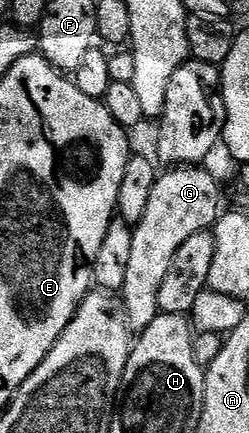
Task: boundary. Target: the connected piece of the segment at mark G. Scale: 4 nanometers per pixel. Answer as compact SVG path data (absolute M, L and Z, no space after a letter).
M178 165L173 169L163 170L152 189L152 197L148 197L148 209L144 209L144 217L134 227L132 257L128 260L128 273L124 276L120 298L126 307L126 319L135 332L141 333L145 327L152 325L152 321L156 321L160 313L160 285L164 285L164 277L168 277L168 269L172 266L172 257L176 257L176 249L180 249L180 245L184 245L184 241L188 241L192 233L213 228L220 218L223 210L222 191L206 169L202 165Z

